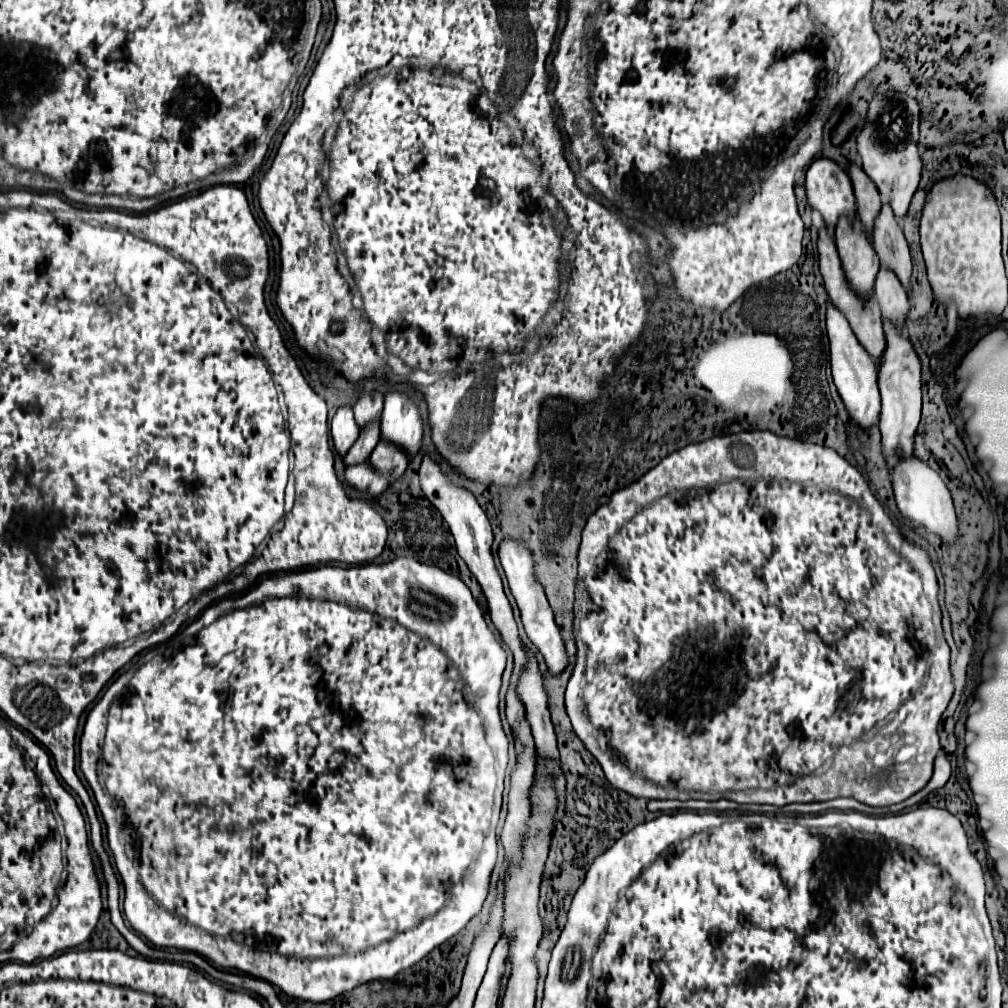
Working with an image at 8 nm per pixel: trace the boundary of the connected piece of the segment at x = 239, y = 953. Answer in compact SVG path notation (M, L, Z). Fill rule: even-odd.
M396 558L386 564L364 564L364 566L348 566L348 568L324 564L324 566L316 566L300 572L272 574L272 576L266 576L260 584L256 584L250 592L236 598L224 598L222 602L210 608L214 610L212 614L222 614L222 612L226 614L218 616L218 620L214 620L194 636L184 638L182 644L180 644L180 638L178 640L172 638L156 646L154 650L150 650L148 662L128 671L128 675L125 672L118 676L108 686L104 696L88 712L88 718L80 736L80 770L88 780L106 822L108 846L112 850L114 864L120 872L120 878L126 890L124 914L130 926L136 932L140 932L146 940L150 940L154 946L192 950L220 968L234 968L254 978L266 980L276 988L280 988L282 992L286 992L288 996L300 998L300 1000L326 1002L334 996L340 996L356 988L358 984L372 980L392 979L402 970L420 962L436 946L456 936L470 922L470 918L474 918L480 912L486 900L488 878L496 864L496 828L502 806L510 742L502 730L500 714L498 714L498 692L500 692L500 678L506 666L506 652L502 650L492 630L488 628L484 620L484 612L474 600L470 588L458 576L444 572L438 566L422 564L414 558ZM422 592L434 596L434 618L432 614L428 616L422 614L422 604L414 600ZM406 626L418 626L418 634L410 632ZM466 684L474 696L474 704ZM100 750L102 750L104 762L108 764L106 788L118 802L118 808L122 812L122 824L132 830L129 843L123 839L120 824L116 822L112 798L98 780L96 762L100 758ZM154 800L160 800L160 806L150 804L146 808L140 808L142 804L154 802ZM131 850L136 850L136 856L131 854ZM268 866L276 870L274 886L264 884L264 880L268 880L266 878ZM142 884L148 888L152 896L146 892Z

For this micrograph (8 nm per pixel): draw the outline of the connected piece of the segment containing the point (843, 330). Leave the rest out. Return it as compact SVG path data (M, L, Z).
M828 306L826 312L826 328L830 338L830 364L832 364L832 378L838 388L838 394L858 428L868 432L880 418L880 392L878 392L878 372L874 368L874 360L862 348L858 338L854 336L846 316L836 308Z

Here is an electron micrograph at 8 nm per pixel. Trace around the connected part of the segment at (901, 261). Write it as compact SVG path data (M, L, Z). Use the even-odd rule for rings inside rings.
M888 204L882 206L878 222L874 224L874 250L878 254L880 264L894 272L902 286L906 288L906 292L910 292L912 258L902 228L898 220L894 220L894 214L890 212Z

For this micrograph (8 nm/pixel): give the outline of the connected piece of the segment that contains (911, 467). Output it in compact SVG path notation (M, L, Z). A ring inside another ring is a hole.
M918 458L906 460L906 464L898 464L898 468L894 468L892 486L894 486L894 496L896 496L898 510L902 512L902 516L906 520L926 528L928 532L938 536L938 540L942 544L956 542L956 538L958 538L958 520L956 520L954 504L952 504L952 498L950 498L950 492L948 492L946 484L942 482L942 478L932 468L928 468Z

